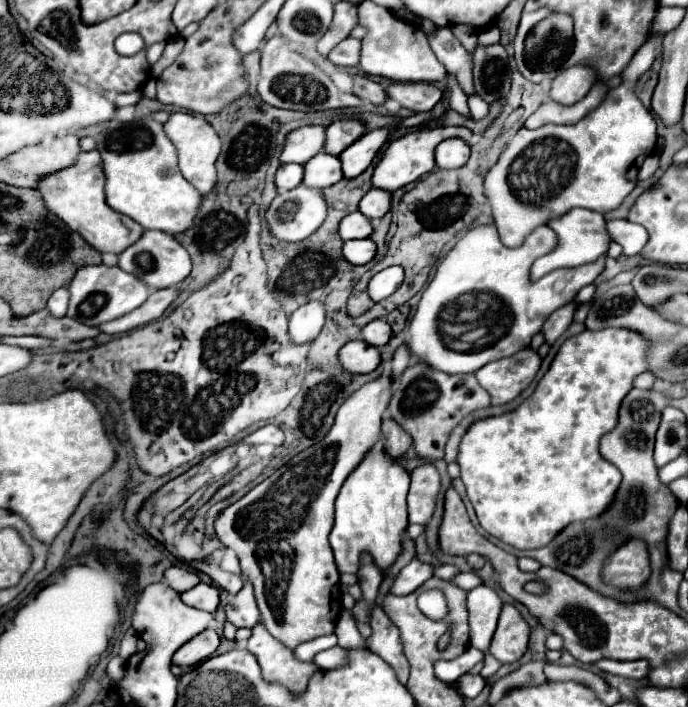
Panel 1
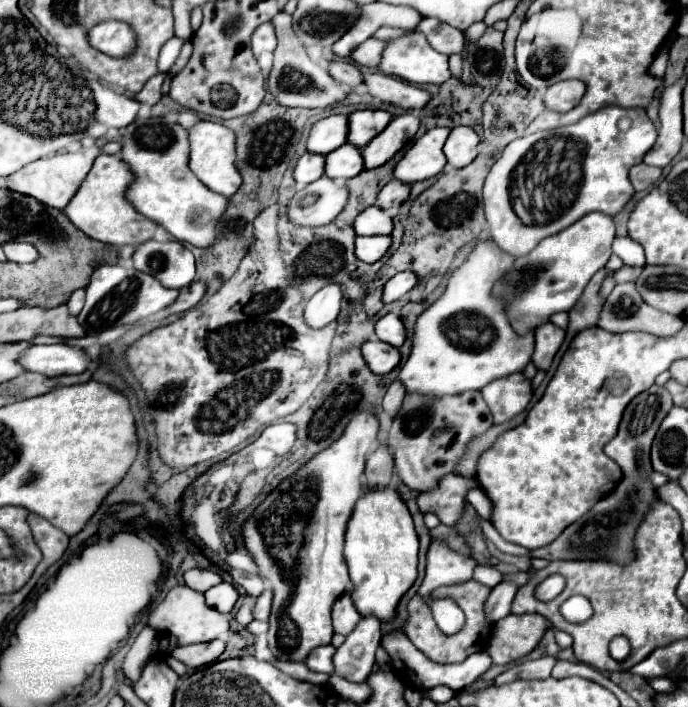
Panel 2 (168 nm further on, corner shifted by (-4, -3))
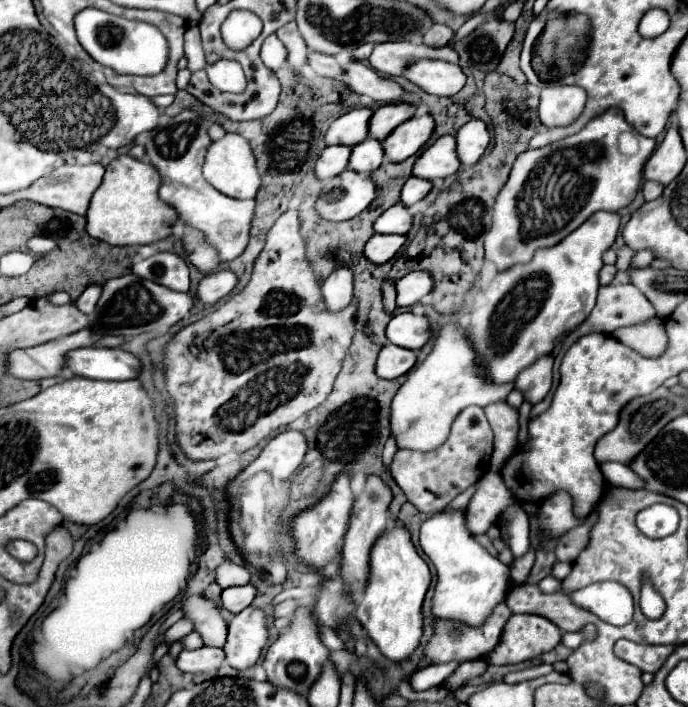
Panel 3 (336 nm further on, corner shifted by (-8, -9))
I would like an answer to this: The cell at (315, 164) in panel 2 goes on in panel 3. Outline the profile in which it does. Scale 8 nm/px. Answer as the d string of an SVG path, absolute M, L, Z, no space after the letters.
M335 144L335 146L327 146L323 150L323 154L319 156L317 164L315 164L315 174L319 176L319 180L329 180L333 176L337 176L339 172L343 172L349 164L349 156L351 156L351 146L345 144Z

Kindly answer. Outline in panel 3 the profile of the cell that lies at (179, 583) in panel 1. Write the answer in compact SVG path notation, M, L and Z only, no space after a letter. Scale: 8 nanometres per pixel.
M227 560L217 568L217 584L221 588L243 586L243 584L249 584L249 580L251 580L251 572L245 564L235 564Z

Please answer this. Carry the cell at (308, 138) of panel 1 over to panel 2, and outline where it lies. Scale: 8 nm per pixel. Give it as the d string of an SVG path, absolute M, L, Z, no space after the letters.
M329 116L313 124L307 138L307 152L329 154L345 144L347 138L347 116Z

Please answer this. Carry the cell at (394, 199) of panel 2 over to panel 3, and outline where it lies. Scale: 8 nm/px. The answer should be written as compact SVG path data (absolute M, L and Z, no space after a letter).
M411 178L407 180L407 184L403 186L403 192L401 192L401 202L405 206L413 206L415 202L419 202L421 198L425 198L433 188L433 182L429 180L423 180L423 178Z

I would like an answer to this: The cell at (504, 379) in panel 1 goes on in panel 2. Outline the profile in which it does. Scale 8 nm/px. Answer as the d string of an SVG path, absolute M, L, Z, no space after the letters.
M515 372L489 382L481 394L493 412L493 422L501 424L527 408L533 396L533 384L523 372Z

